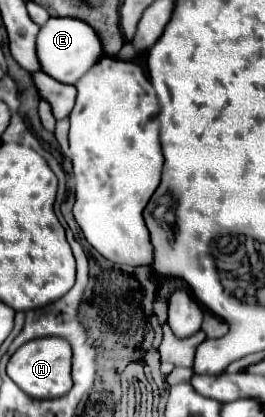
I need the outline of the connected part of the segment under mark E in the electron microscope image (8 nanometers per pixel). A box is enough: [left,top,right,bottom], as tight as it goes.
[37,18,103,84]

